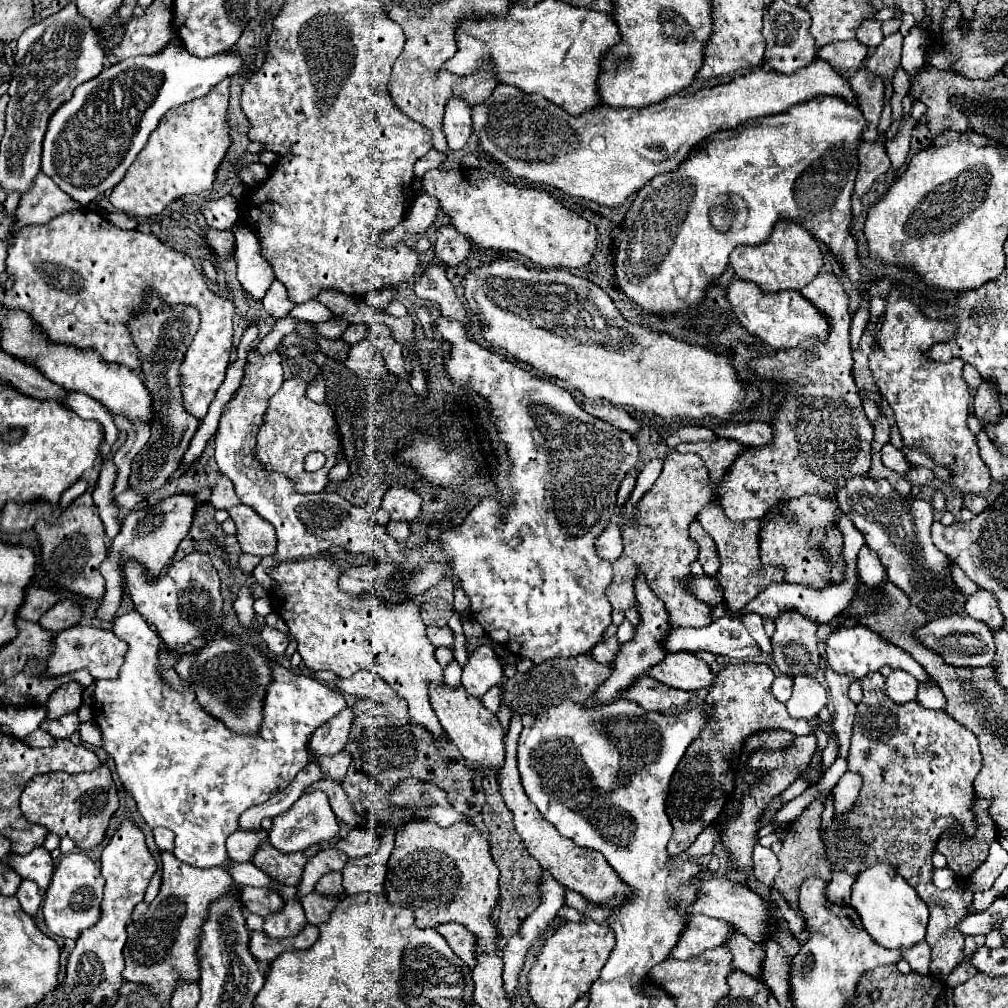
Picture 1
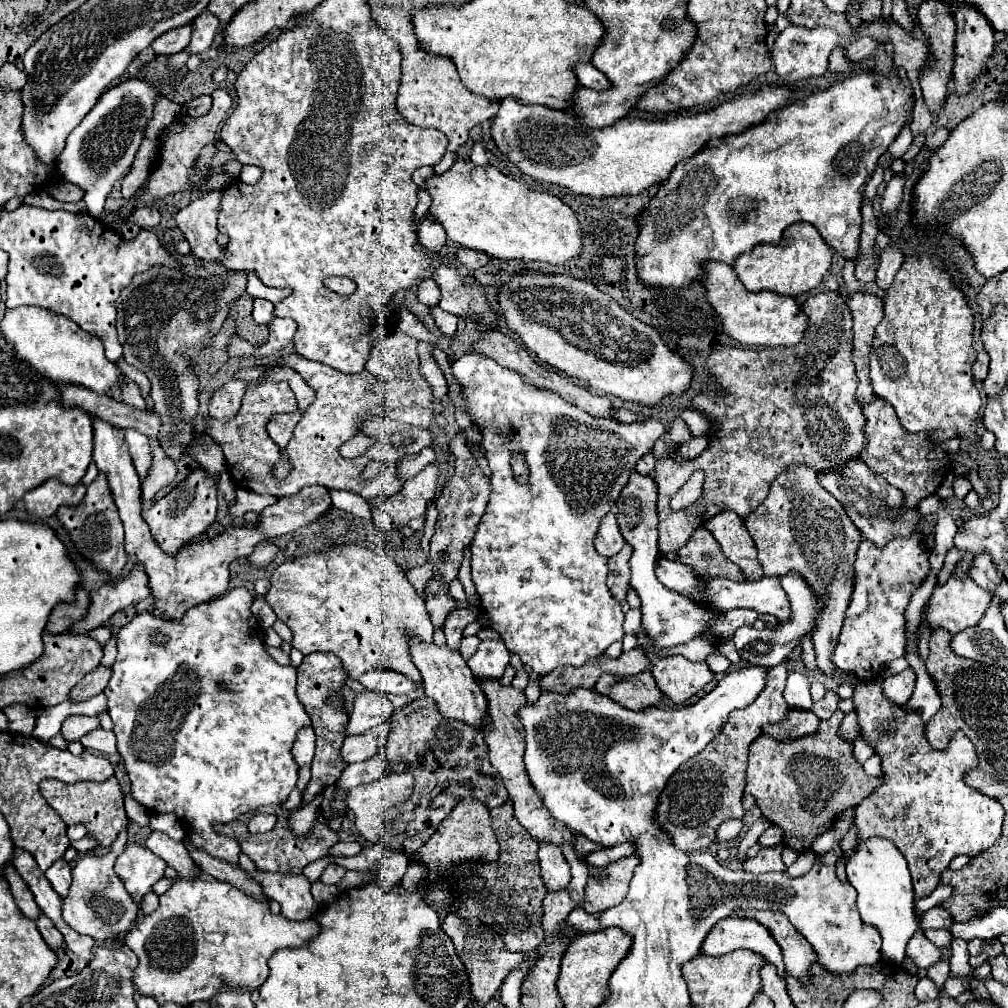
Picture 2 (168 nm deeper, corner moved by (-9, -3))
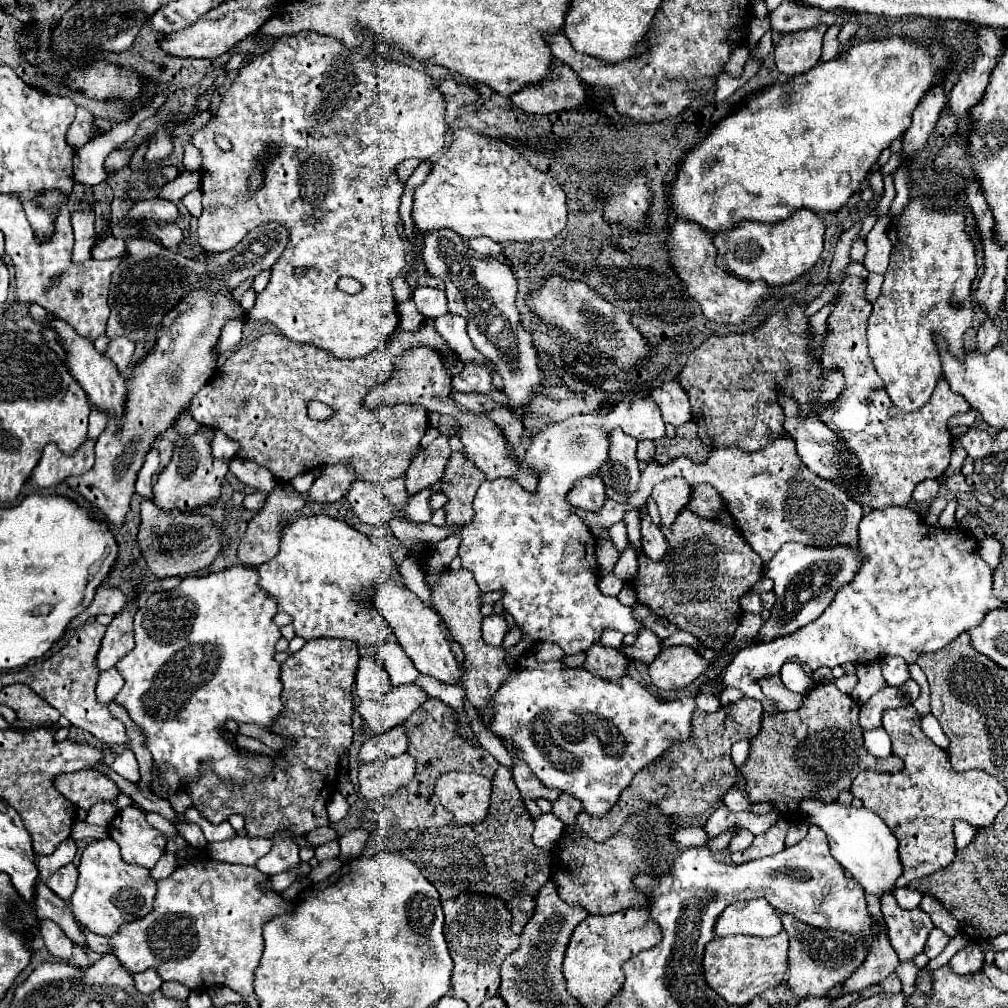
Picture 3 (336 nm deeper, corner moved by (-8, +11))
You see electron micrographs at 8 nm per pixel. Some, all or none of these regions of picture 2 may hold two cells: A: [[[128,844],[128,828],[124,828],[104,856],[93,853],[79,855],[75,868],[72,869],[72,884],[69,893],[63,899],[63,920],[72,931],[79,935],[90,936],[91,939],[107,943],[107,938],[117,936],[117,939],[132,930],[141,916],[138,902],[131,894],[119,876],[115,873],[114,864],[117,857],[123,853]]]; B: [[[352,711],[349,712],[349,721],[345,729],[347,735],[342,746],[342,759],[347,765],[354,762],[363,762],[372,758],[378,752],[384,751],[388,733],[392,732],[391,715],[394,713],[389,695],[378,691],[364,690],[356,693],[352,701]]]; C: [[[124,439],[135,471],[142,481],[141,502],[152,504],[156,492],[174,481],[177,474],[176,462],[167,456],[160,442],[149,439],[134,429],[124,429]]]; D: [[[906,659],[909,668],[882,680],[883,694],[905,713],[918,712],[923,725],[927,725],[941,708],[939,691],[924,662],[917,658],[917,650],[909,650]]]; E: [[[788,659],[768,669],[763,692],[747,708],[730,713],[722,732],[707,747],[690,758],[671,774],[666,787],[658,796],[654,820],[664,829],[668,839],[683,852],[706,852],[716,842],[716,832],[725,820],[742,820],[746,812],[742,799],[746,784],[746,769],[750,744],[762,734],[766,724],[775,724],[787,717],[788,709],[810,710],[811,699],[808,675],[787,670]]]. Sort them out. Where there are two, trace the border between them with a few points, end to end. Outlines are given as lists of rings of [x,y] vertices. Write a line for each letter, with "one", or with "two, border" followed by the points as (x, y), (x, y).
A: one
B: two, border (389, 720), (378, 723), (371, 729), (347, 736)
C: two, border (150, 439), (152, 462), (149, 472), (142, 481)
D: two, border (909, 667), (914, 671), (915, 683), (910, 697), (902, 707)
E: two, border (790, 673), (786, 677), (782, 690), (782, 697), (790, 707)

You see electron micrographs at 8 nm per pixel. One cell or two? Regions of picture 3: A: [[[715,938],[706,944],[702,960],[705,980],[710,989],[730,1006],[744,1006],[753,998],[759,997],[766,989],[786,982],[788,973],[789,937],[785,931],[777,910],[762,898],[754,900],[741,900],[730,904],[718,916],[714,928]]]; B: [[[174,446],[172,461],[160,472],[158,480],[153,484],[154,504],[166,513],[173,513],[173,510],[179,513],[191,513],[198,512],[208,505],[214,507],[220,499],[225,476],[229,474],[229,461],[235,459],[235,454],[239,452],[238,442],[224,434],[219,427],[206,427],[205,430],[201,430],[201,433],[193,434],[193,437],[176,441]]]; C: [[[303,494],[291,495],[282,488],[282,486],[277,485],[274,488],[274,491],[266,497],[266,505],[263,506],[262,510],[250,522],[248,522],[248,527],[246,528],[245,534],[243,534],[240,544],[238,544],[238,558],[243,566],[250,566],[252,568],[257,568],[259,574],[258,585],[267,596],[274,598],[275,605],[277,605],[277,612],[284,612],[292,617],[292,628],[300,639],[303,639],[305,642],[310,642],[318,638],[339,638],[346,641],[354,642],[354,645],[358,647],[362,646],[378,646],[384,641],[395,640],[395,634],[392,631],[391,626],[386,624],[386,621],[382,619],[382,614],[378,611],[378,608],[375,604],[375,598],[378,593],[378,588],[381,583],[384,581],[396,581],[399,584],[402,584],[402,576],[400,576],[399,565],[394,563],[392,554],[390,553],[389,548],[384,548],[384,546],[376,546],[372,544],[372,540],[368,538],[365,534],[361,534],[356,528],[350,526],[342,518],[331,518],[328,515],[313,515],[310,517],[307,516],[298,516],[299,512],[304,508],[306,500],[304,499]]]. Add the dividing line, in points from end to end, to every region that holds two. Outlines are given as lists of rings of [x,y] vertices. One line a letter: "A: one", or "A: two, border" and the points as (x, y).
A: two, border (782, 931), (770, 936), (747, 935), (745, 933), (715, 936)
B: two, border (209, 427), (211, 454), (214, 457), (228, 461)
C: two, border (297, 516), (290, 520), (282, 529), (275, 555), (271, 559), (264, 561), (257, 569)

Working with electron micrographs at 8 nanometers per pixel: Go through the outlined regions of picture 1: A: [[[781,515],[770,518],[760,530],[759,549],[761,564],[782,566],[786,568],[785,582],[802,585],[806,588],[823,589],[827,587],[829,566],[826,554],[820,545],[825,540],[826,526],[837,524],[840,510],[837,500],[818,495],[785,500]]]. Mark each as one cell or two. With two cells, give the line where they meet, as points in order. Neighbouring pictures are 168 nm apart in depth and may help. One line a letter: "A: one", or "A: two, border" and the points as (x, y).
A: one

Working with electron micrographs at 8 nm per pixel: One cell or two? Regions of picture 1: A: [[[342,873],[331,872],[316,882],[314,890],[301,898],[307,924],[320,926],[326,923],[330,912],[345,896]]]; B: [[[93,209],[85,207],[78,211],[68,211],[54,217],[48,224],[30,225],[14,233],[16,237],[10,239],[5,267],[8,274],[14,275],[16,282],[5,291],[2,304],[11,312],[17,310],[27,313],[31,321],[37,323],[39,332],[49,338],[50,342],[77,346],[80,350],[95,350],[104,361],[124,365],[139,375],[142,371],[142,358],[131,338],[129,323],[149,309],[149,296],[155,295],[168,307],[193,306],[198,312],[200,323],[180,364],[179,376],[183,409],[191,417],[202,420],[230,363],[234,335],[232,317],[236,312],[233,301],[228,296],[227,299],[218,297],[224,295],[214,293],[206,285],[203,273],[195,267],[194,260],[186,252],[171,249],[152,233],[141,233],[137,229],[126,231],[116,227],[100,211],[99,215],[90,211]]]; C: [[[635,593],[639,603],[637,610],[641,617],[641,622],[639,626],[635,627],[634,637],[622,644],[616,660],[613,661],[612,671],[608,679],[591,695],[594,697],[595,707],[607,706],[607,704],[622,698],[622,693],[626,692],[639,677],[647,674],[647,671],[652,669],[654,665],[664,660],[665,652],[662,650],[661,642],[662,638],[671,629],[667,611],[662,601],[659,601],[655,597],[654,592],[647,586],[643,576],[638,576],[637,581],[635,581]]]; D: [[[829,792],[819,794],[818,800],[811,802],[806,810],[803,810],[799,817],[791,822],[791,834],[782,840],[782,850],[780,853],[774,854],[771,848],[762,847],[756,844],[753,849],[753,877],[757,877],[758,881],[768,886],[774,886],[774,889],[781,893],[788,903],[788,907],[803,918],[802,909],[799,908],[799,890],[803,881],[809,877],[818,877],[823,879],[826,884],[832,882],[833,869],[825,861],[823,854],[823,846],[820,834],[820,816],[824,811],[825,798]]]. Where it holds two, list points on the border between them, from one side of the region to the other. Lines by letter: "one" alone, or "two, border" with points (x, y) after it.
A: two, border (313, 892), (315, 891), (321, 895), (338, 900)
B: one
C: one
D: two, border (777, 855), (780, 867), (774, 878), (773, 885)

